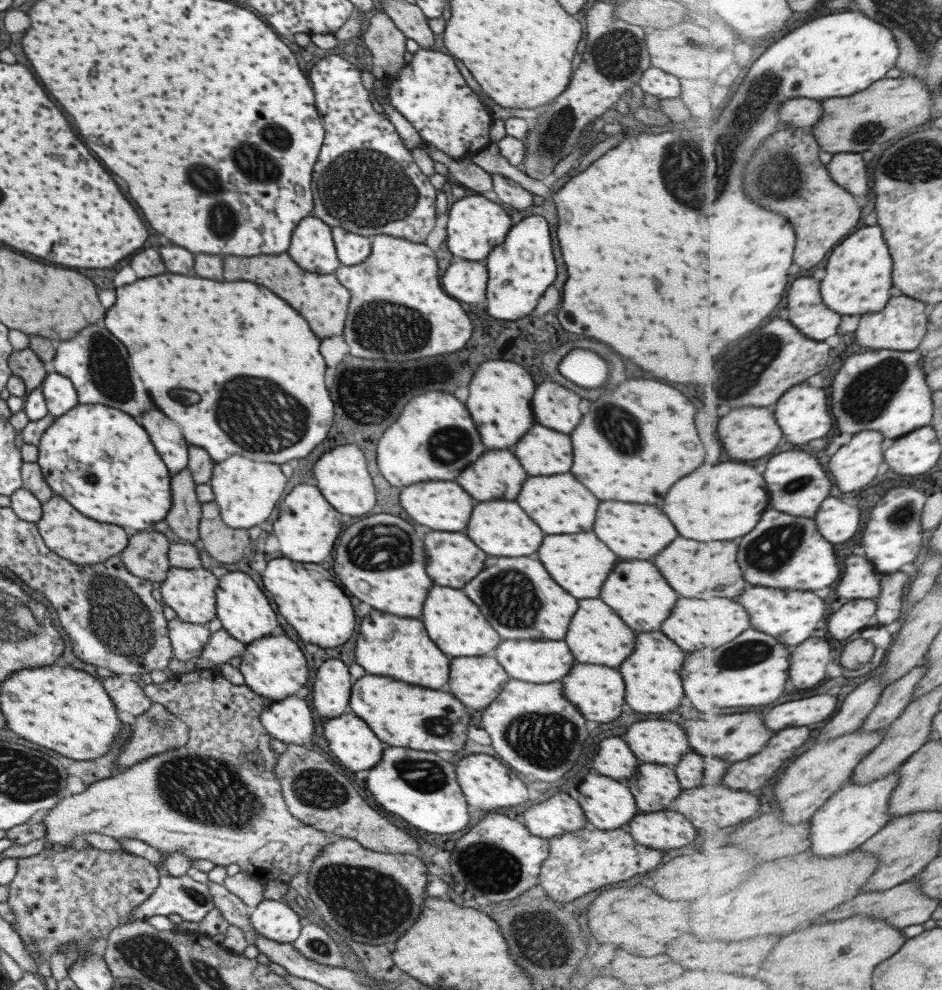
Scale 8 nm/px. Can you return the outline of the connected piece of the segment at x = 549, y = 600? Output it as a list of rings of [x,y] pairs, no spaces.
[[[487,558],[487,562],[485,568],[463,588],[463,592],[473,604],[477,604],[481,614],[485,614],[485,620],[493,626],[493,630],[497,630],[503,640],[563,640],[567,624],[577,610],[577,600],[549,578],[539,560]]]

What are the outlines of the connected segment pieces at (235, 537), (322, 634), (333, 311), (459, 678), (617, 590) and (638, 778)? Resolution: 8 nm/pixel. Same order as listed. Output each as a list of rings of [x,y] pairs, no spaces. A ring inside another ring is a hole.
[[[215,501],[201,503],[198,540],[210,557],[225,564],[241,560],[245,546],[251,542],[247,529],[231,528],[221,520]]]
[[[287,558],[269,560],[265,570],[261,572],[261,582],[265,586],[265,592],[273,596],[277,612],[287,620],[287,624],[303,642],[317,644],[319,648],[341,646],[351,636],[351,630],[355,626],[353,610],[347,596],[329,578],[331,574],[319,564],[291,562]]]
[[[285,252],[279,256],[257,256],[257,258],[223,258],[223,276],[227,282],[233,280],[247,280],[261,284],[285,302],[293,306],[309,324],[313,334],[317,338],[329,338],[337,336],[343,332],[345,314],[347,314],[347,304],[349,304],[349,292],[331,274],[315,274],[305,272],[293,259]]]
[[[453,658],[449,664],[447,690],[466,707],[482,710],[493,702],[509,679],[494,658]]]
[[[621,562],[611,572],[609,578],[601,586],[599,600],[603,600],[631,630],[651,632],[661,626],[661,622],[669,616],[671,606],[677,600],[677,594],[667,586],[659,570],[651,562]]]
[[[641,764],[637,766],[637,774],[629,778],[627,784],[635,798],[635,806],[641,812],[663,810],[681,792],[673,770],[667,766]]]

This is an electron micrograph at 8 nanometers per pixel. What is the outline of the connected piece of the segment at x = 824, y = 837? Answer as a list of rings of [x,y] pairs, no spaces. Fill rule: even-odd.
[[[899,773],[889,774],[885,778],[879,778],[871,784],[853,784],[851,781],[842,790],[839,790],[832,798],[811,818],[811,848],[815,854],[827,857],[843,856],[859,849],[871,838],[876,837],[881,829],[891,820],[889,801],[893,791],[899,785]]]

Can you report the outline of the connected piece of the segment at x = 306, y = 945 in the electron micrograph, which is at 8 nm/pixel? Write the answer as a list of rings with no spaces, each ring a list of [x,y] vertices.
[[[308,923],[301,927],[292,945],[299,954],[317,964],[343,966],[343,953],[337,943],[325,930],[315,924]]]

